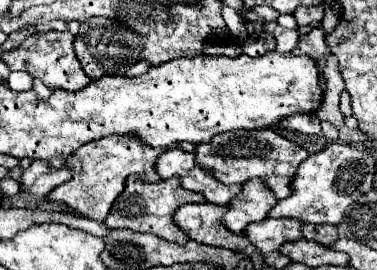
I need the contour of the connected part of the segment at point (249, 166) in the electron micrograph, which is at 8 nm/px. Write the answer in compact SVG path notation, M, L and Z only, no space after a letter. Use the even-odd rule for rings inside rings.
M270 128L256 132L224 132L220 136L214 136L208 144L196 146L196 164L208 170L220 182L244 184L252 178L264 178L278 198L288 198L292 194L292 176L296 176L296 168L306 158L308 152L302 146L282 138Z

